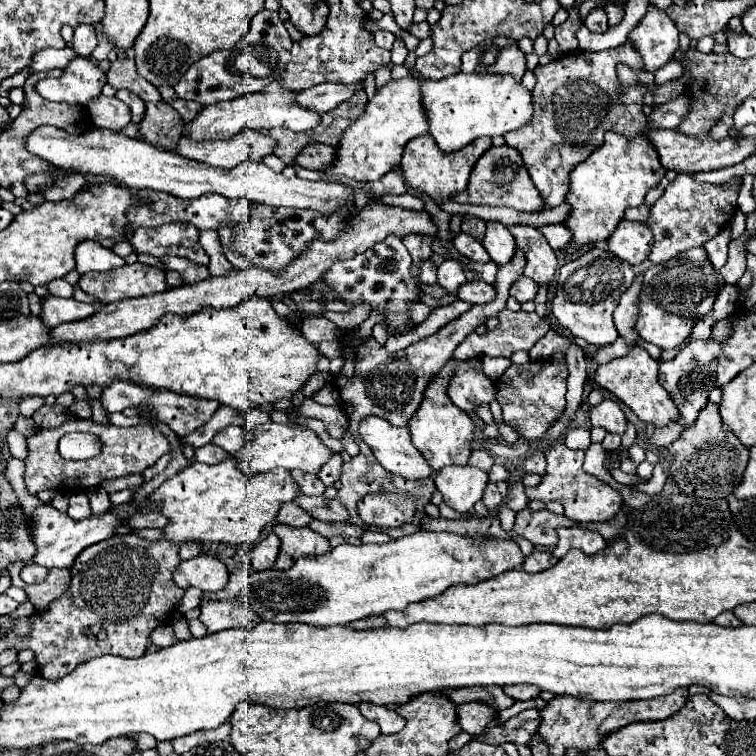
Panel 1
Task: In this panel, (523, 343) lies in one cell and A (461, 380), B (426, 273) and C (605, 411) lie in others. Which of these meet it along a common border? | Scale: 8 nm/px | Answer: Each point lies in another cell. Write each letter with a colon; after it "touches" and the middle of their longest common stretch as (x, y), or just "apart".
A: touches (464, 360)
B: apart
C: apart

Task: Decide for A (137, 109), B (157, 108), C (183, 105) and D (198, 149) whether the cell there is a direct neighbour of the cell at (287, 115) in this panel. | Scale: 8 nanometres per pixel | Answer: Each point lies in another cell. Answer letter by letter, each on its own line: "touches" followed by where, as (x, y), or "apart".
A: apart
B: touches (182, 128)
C: touches (195, 116)
D: touches (219, 138)

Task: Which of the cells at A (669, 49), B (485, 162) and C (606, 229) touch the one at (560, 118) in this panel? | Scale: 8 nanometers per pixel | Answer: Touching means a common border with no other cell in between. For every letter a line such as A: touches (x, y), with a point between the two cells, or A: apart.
A: touches (637, 51)
B: touches (528, 172)
C: touches (598, 147)

